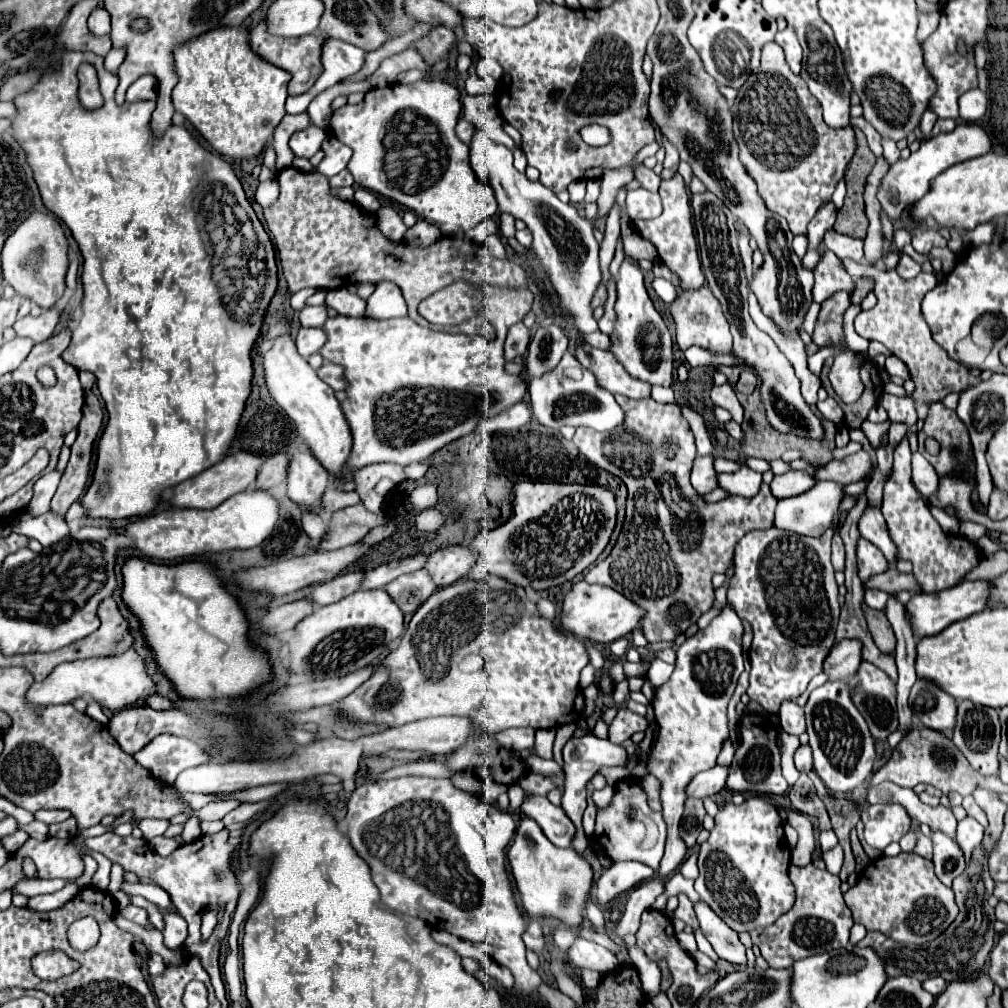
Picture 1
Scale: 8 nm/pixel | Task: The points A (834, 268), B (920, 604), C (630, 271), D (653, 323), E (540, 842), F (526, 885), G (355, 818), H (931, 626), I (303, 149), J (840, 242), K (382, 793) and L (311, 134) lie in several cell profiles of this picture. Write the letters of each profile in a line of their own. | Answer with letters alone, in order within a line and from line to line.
A
B H
C D
E F
G K
I L
J

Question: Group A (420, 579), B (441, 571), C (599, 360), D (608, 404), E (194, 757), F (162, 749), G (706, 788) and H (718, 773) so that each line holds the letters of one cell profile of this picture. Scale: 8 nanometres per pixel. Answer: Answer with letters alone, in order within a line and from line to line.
A
B
C
D
E F
G H

